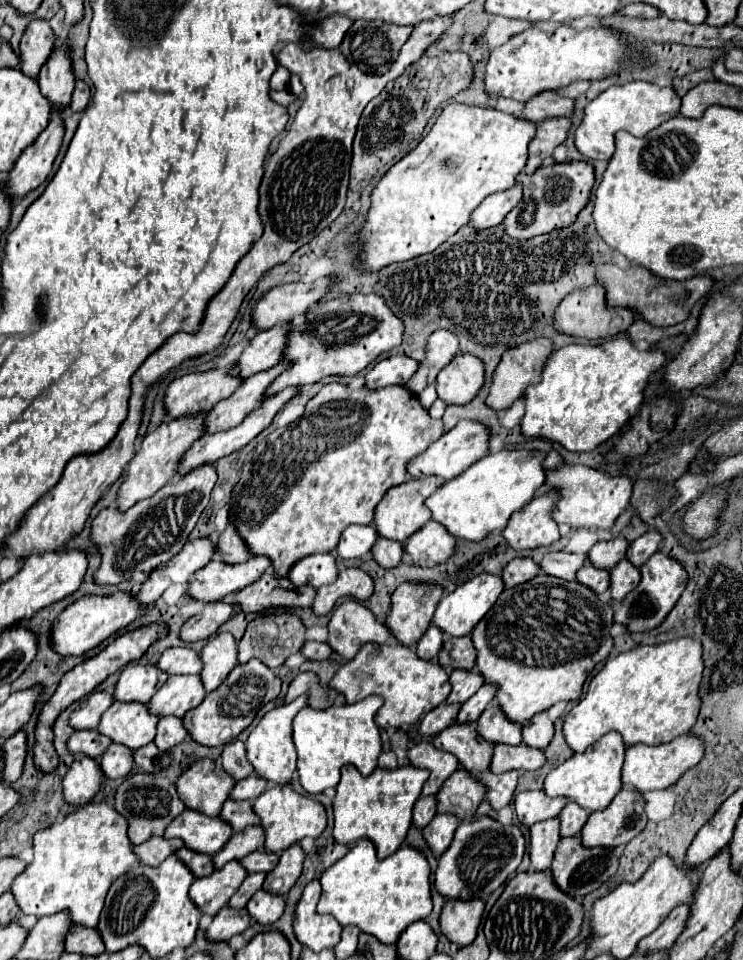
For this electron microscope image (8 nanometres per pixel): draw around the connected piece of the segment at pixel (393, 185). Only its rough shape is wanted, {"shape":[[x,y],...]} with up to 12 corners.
{"shape":[[449,104],[371,190],[359,264],[433,252],[515,184],[535,124]]}

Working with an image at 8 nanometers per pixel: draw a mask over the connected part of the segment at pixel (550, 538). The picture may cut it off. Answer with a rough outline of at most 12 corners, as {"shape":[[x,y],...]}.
{"shape":[[553,492],[513,512],[503,538],[513,550],[559,540]]}

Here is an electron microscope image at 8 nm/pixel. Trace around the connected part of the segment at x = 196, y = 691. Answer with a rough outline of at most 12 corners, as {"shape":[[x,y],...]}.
{"shape":[[169,676],[147,704],[183,718],[205,698],[199,676]]}

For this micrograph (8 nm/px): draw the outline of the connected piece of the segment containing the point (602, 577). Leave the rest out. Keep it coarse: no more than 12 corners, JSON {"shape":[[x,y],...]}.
{"shape":[[585,564],[575,578],[595,594],[609,588],[609,572]]}

